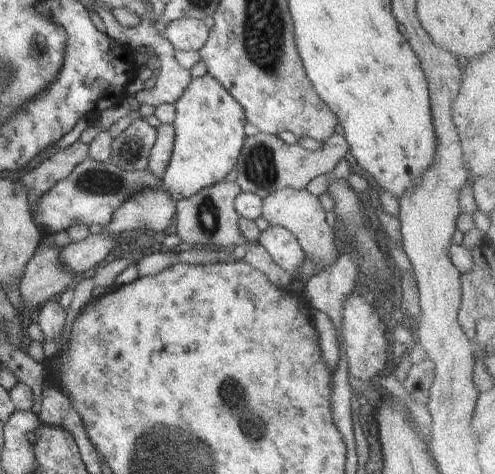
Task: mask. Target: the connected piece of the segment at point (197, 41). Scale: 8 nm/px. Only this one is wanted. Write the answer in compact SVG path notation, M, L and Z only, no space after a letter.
M181 17L170 21L164 35L174 50L197 51L207 42L209 30L203 19Z

